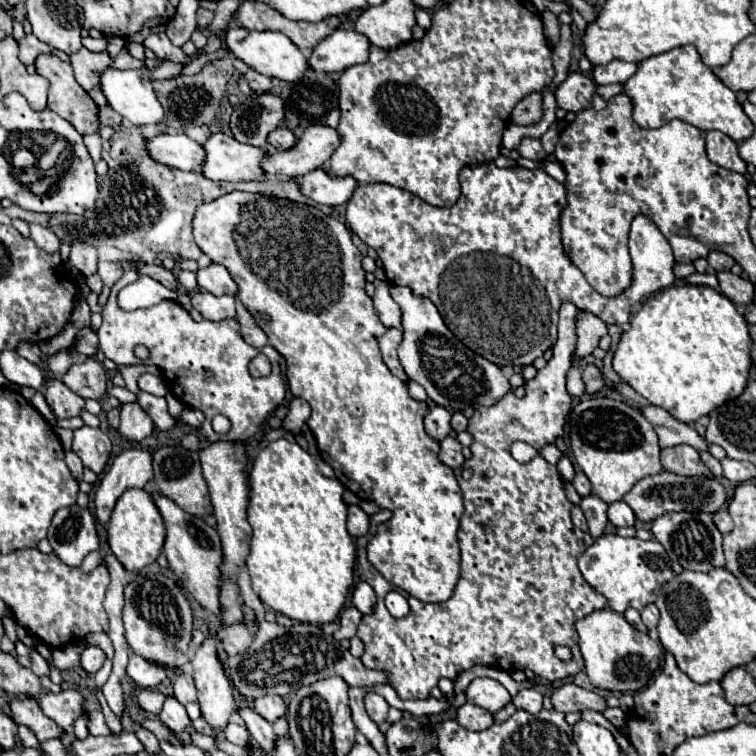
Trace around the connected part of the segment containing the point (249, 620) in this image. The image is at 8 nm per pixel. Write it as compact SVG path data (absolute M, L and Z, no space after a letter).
M241 604L241 610L243 610L243 626L247 626L247 630L253 634L253 632L257 632L257 628L259 628L259 624L257 624L257 614L255 614L255 610L251 610L251 608L247 608L245 604Z

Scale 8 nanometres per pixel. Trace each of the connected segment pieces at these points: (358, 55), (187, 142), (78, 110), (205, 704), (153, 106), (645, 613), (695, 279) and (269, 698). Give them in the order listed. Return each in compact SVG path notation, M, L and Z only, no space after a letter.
M337 28L309 54L311 70L343 72L349 66L363 64L369 58L369 38L353 28Z
M161 134L147 140L149 154L171 168L183 172L201 172L205 164L203 144L191 140L185 134Z
M45 52L45 54L39 54L39 56L37 56L35 66L37 66L37 72L51 82L47 106L49 106L55 114L59 114L61 118L65 118L79 134L93 134L93 132L97 132L99 126L101 126L101 124L99 124L97 104L95 104L95 102L91 100L91 96L75 82L71 64L63 62L59 56L55 56L55 54L51 54L51 52Z
M209 636L209 638L199 646L199 650L197 650L195 658L191 660L193 678L195 678L195 686L197 686L197 696L199 696L199 698L197 698L197 702L199 702L199 706L201 706L201 716L203 716L203 718L205 718L205 722L211 726L211 730L213 730L213 734L211 734L211 736L213 736L215 740L223 734L223 730L225 730L225 726L227 726L227 722L229 722L231 714L235 712L233 688L231 688L229 678L225 676L223 664L219 662L217 648L219 648L217 638L215 638L215 636Z
M105 68L99 74L101 92L123 119L136 126L151 126L163 120L163 108L153 94L149 70Z
M647 604L643 610L641 610L641 618L643 618L643 624L653 630L657 628L657 622L659 622L659 610L655 604Z
M695 272L684 278L684 280L689 284L704 285L712 287L714 289L717 289L719 285L716 274L700 274L698 272Z
M267 694L263 698L257 698L251 702L251 708L261 716L265 718L267 722L273 722L281 716L285 716L287 712L287 704L283 702L281 696L275 696L275 694Z

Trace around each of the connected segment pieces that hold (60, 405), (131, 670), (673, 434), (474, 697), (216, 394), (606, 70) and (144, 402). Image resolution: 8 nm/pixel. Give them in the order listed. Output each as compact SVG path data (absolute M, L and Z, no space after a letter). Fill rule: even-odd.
M45 380L45 398L57 418L73 418L79 416L85 408L85 400L71 392L61 380Z
M129 654L129 664L125 668L125 674L139 690L155 688L157 684L161 684L163 678L175 676L175 674L167 674L167 670L159 670L159 666L151 666L149 662L143 662L143 658L139 658L137 654Z
M645 406L645 408L639 408L639 412L655 426L661 448L689 444L697 450L707 450L707 442L691 426L675 420L667 410L659 406Z
M475 678L467 688L467 702L495 714L497 710L511 702L511 694L497 680Z
M125 268L125 274L111 286L109 300L103 306L101 312L103 324L97 330L97 338L105 358L113 360L115 364L141 364L141 360L133 354L133 348L137 344L145 344L151 356L143 364L155 364L161 370L167 388L185 406L197 408L205 414L205 422L197 430L199 436L207 438L209 442L251 438L259 430L259 426L267 420L267 416L285 400L285 382L281 378L281 368L279 368L281 354L273 346L263 346L263 348L249 346L241 338L237 318L227 318L221 322L209 322L209 320L195 322L189 316L189 312L173 300L163 300L157 306L145 310L123 312L117 306L117 292L135 280L137 274ZM257 354L265 354L273 366L273 372L267 378L253 378L247 370L249 362ZM207 370L215 374L211 382L205 380ZM217 414L229 418L231 428L227 434L217 434L211 428L211 420Z
M613 60L605 66L595 66L593 68L593 80L597 84L615 84L615 82L627 82L637 72L639 64L635 62L625 62L625 60Z
M139 392L139 406L147 412L147 416L151 418L151 422L155 424L157 430L169 430L175 420L169 416L167 412L167 402L165 398L157 398L153 394L147 394L147 392Z

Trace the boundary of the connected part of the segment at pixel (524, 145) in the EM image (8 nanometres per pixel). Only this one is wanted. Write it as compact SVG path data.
M523 138L521 144L519 144L519 154L523 158L529 158L529 160L535 160L535 162L543 162L547 158L547 152L543 150L541 142L535 140L535 138Z

